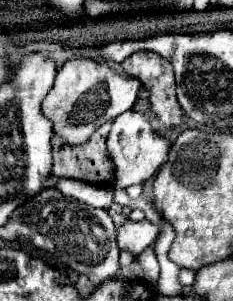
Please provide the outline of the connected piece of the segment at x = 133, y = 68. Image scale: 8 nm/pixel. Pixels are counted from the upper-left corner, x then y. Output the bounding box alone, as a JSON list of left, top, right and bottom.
[122,51,184,127]

